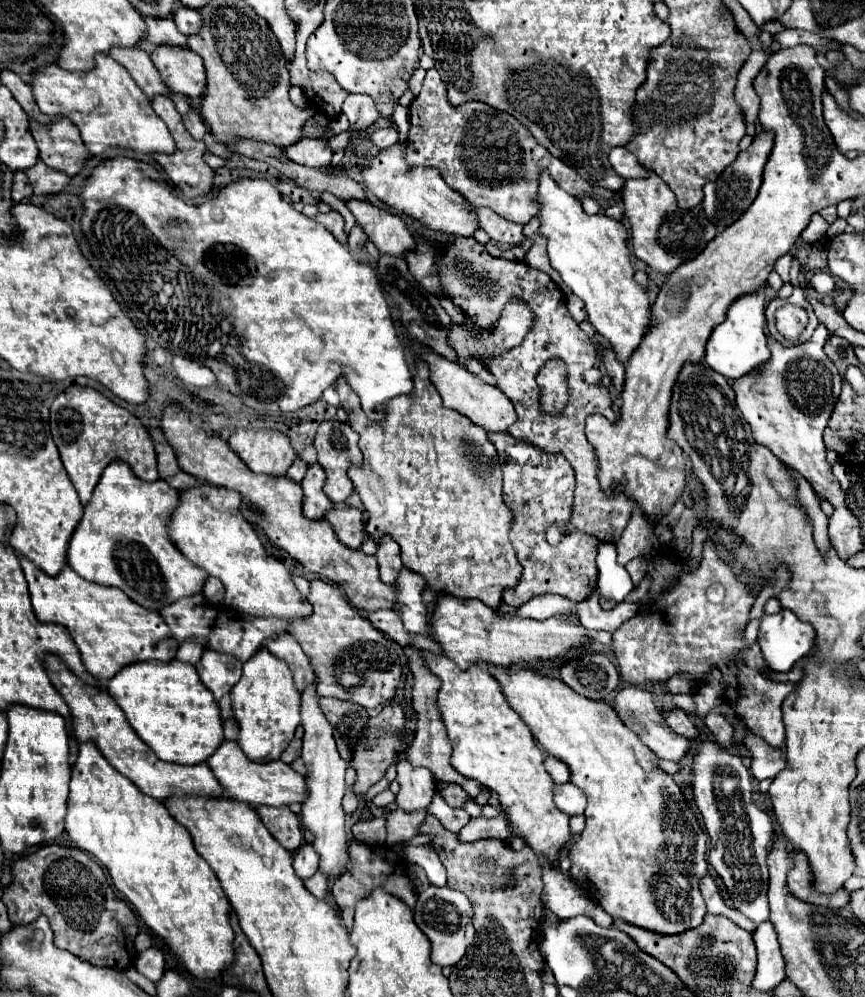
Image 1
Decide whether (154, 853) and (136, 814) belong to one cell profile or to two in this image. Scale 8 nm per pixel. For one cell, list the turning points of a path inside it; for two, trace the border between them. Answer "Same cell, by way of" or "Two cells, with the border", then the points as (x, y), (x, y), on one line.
Same cell, by way of (144, 835)

